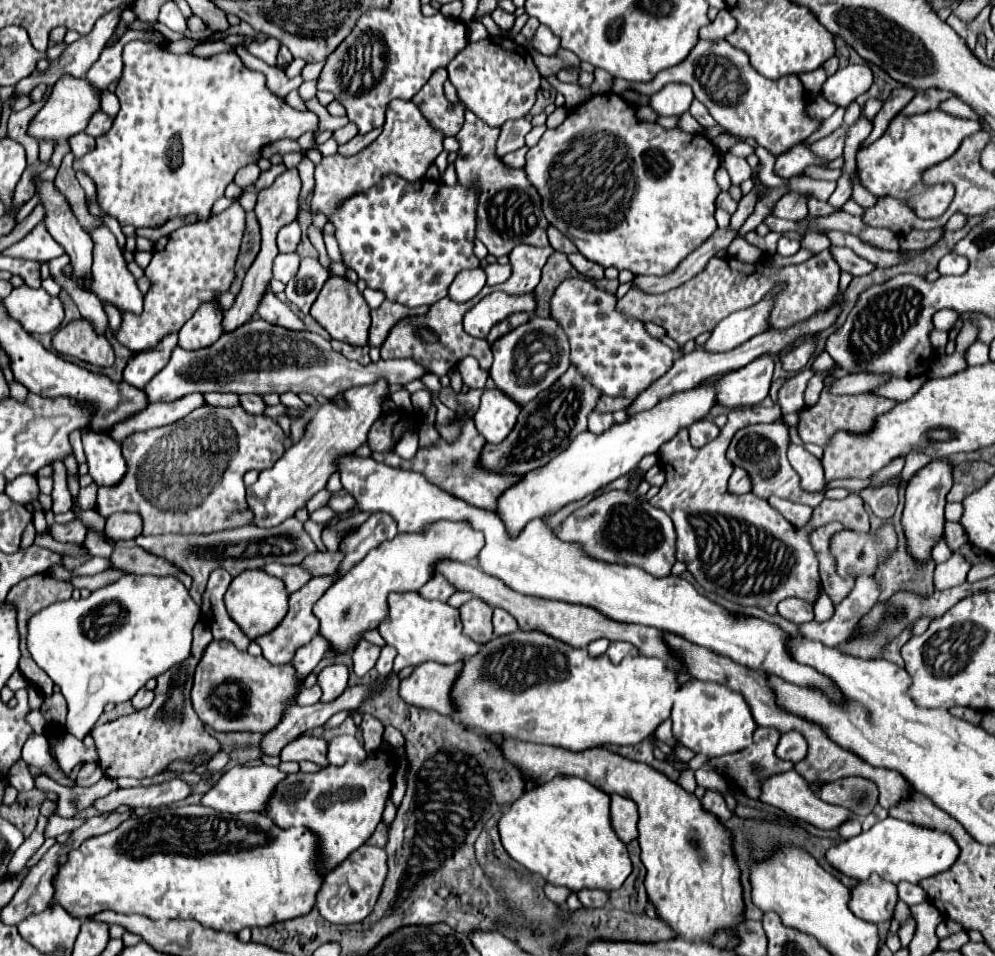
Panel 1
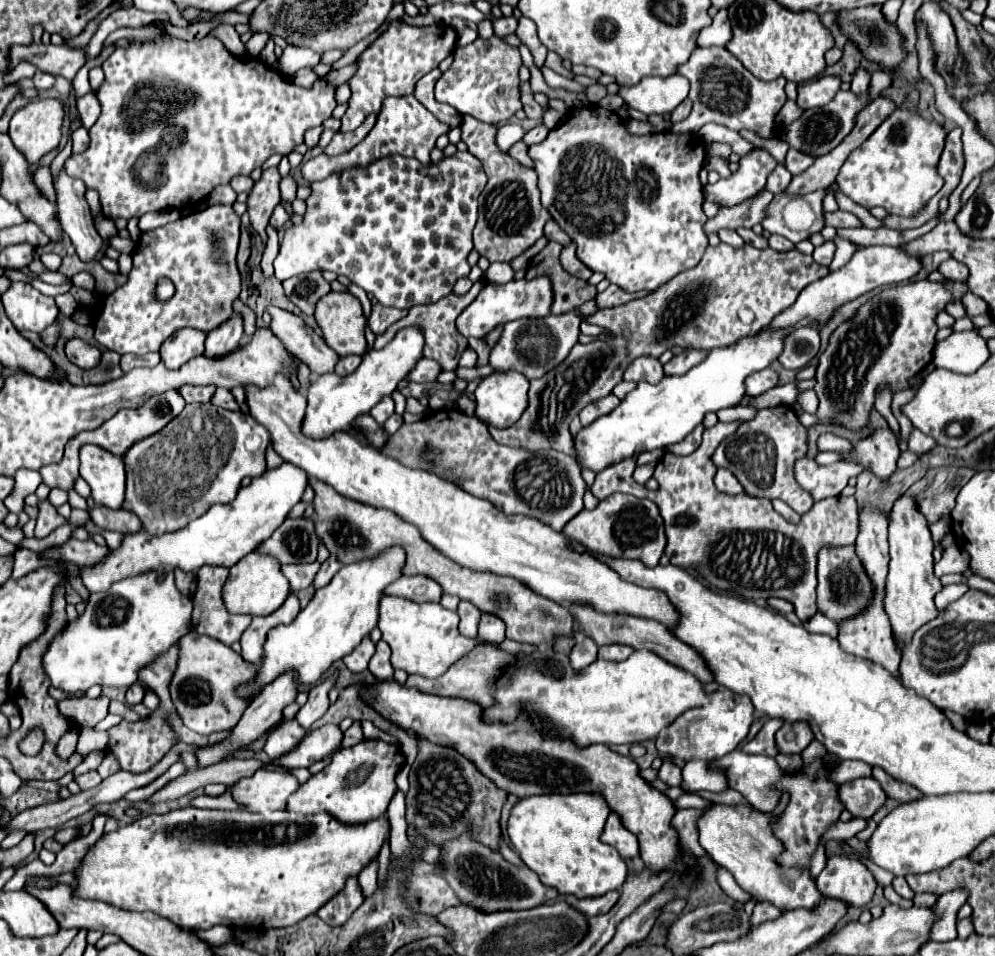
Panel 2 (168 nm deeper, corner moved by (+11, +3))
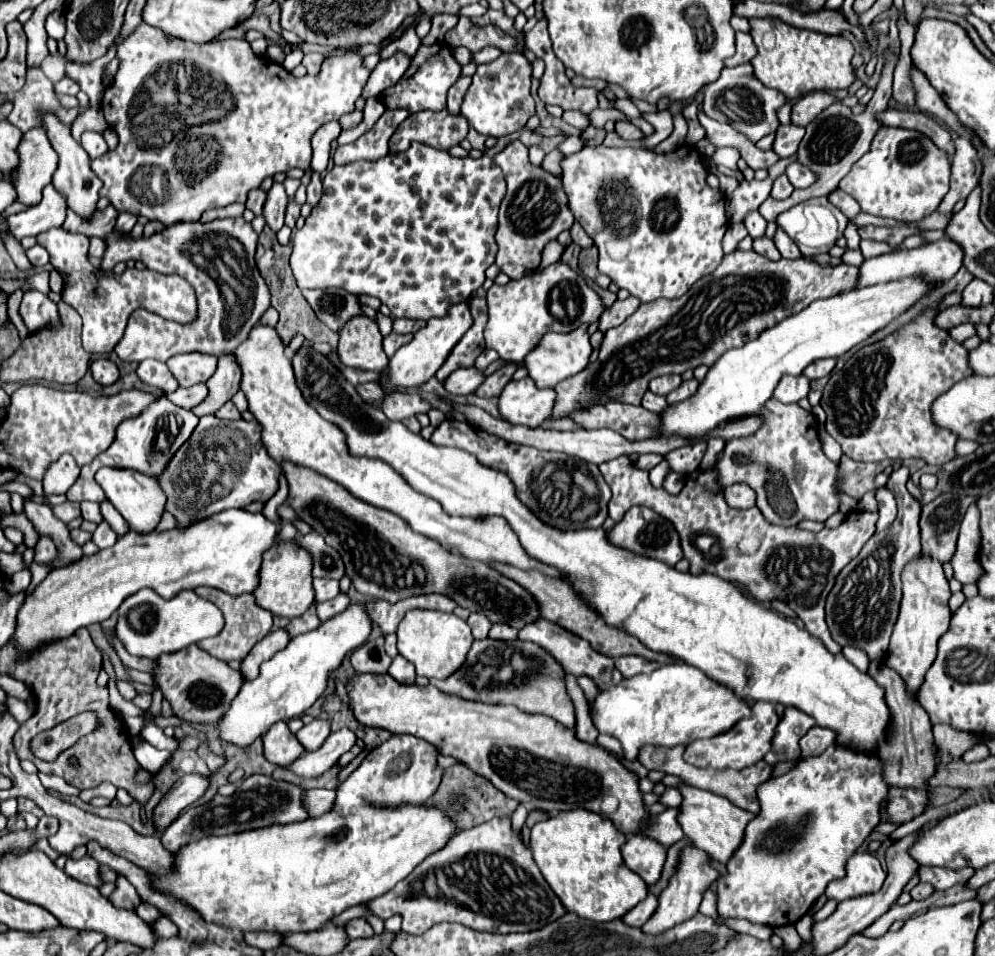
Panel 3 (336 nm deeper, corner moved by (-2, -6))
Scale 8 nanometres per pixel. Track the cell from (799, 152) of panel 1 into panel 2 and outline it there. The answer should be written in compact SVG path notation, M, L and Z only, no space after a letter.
M752 150L742 156L740 168L726 180L704 186L704 198L708 202L724 206L736 206L744 198L752 198L766 186L770 172L776 168L776 160L766 150Z

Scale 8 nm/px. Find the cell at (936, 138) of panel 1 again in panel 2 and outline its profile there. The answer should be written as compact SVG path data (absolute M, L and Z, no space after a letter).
M898 108L860 148L848 156L836 176L836 184L842 194L850 196L864 208L882 206L890 214L914 216L942 188L942 178L936 172L936 164L940 160L946 134L948 130L936 120L928 120L912 110Z

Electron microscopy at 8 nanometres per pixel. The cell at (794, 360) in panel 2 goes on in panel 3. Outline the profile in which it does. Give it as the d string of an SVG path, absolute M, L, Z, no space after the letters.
M819 359L819 361L811 363L811 365L803 371L803 375L807 375L809 379L821 379L821 377L825 377L825 375L829 375L829 373L833 371L835 363L837 363L837 359Z

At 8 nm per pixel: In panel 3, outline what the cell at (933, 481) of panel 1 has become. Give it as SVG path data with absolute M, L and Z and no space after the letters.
M919 557L917 561L905 567L901 611L891 635L889 651L885 655L885 665L897 671L897 675L901 675L911 695L917 695L925 679L925 671L929 671L933 659L937 657L937 641L949 629L949 621L951 621L951 611L947 605L949 597L951 597L951 589L943 575L941 563L929 557Z

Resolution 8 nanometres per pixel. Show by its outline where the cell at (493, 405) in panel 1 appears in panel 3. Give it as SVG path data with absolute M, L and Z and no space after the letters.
M531 377L509 381L499 397L501 415L513 425L539 427L549 419L555 403L555 389L539 389Z

